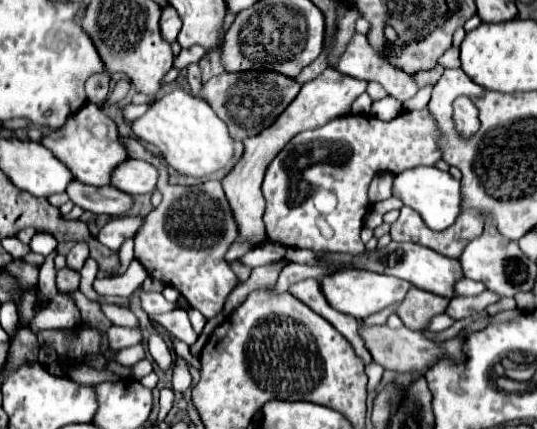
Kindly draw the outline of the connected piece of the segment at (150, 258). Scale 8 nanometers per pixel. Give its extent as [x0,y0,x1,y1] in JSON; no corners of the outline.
[135,180,237,320]

